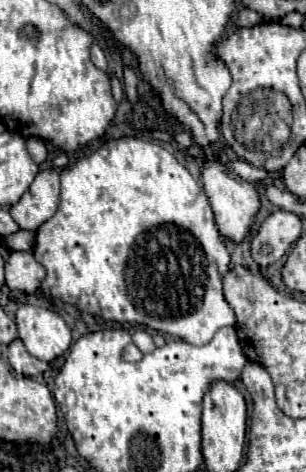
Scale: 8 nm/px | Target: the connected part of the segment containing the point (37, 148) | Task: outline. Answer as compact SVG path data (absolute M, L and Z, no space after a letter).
M28 139L26 147L28 147L28 153L30 153L30 157L34 159L36 165L40 165L40 163L46 161L48 151L46 151L46 145L44 145L42 139Z

